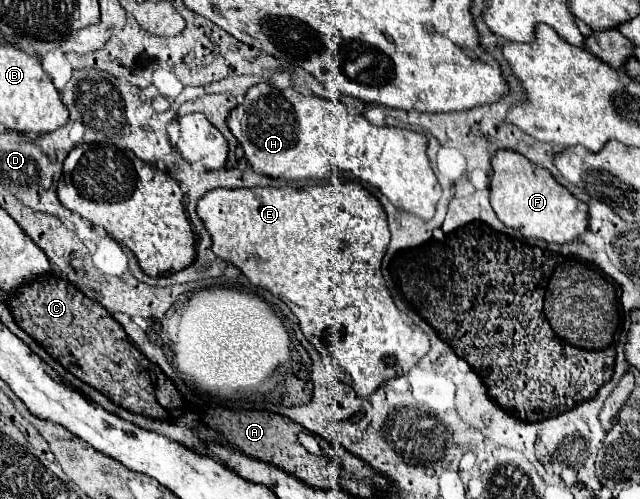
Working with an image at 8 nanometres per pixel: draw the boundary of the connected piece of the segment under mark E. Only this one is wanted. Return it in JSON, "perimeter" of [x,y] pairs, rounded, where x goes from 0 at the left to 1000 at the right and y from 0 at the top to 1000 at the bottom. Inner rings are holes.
{"perimeter":[[[530,363],[525,367],[488,369],[488,373],[478,373],[478,381],[466,381],[466,377],[456,377],[456,373],[441,373],[441,377],[428,377],[428,373],[413,373],[409,377],[409,373],[400,373],[400,377],[369,377],[369,381],[338,377],[338,381],[322,385],[309,401],[306,425],[319,441],[319,453],[322,453],[322,461],[331,473],[331,501],[334,501],[334,509],[341,517],[347,517],[347,521],[372,533],[388,553],[388,561],[394,569],[409,573],[409,577],[422,581],[428,593],[441,597],[444,605],[469,617],[469,625],[463,625],[459,633],[466,637],[472,669],[481,677],[481,685],[506,717],[513,713],[522,725],[528,758],[534,766],[547,770],[556,782],[559,794],[578,794],[591,778],[591,770],[600,770],[606,758],[634,749],[672,701],[669,673],[659,665],[656,653],[650,653],[631,625],[625,625],[619,617],[619,609],[616,609],[616,601],[609,593],[609,581],[603,577],[603,565],[600,565],[600,553],[597,553],[597,541],[594,541],[594,525],[597,525],[597,517],[603,509],[603,497],[606,497],[606,485],[609,485],[609,461],[606,461],[606,445],[603,445],[603,425],[597,417],[597,409],[588,401],[588,393],[581,393],[559,365]]]}

